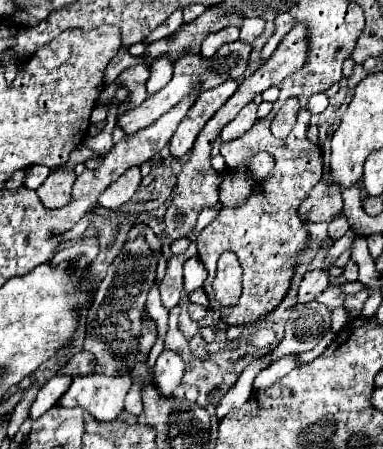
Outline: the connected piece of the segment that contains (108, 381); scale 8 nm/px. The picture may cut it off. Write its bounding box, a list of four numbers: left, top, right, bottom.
[57,375,131,421]

